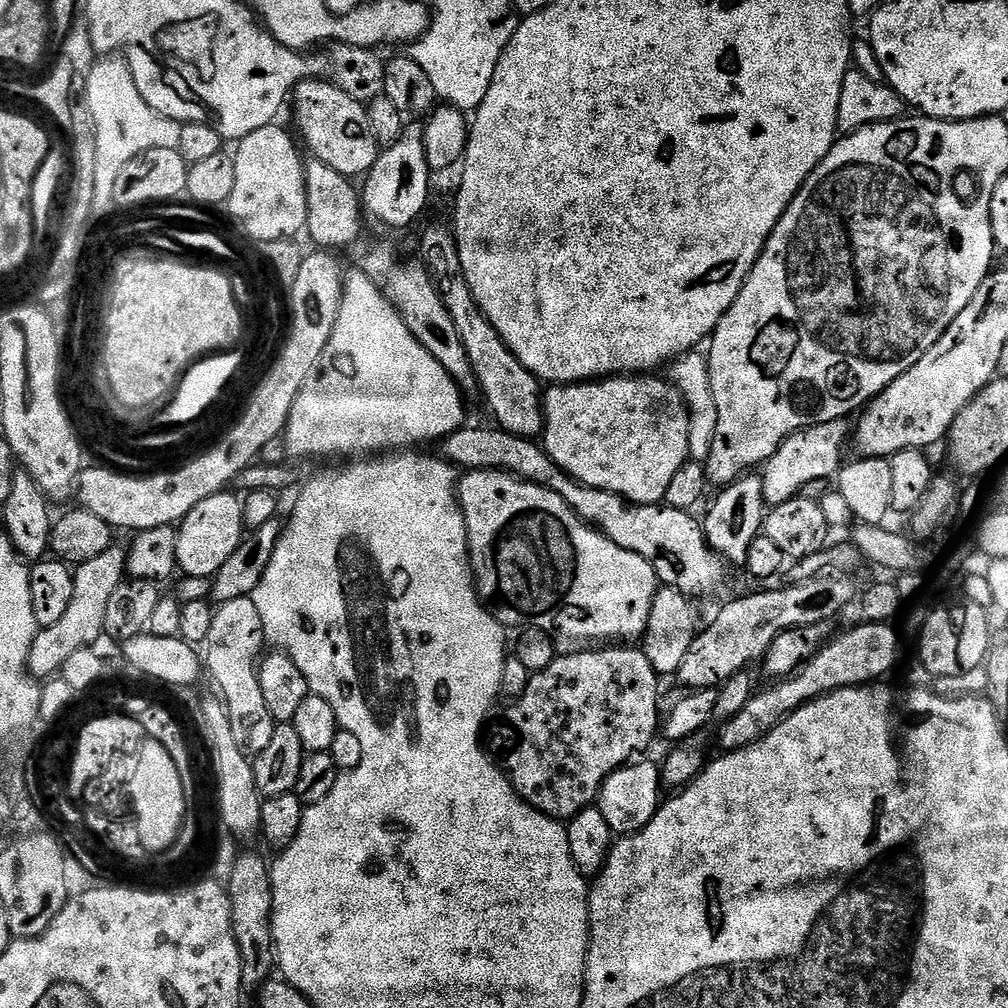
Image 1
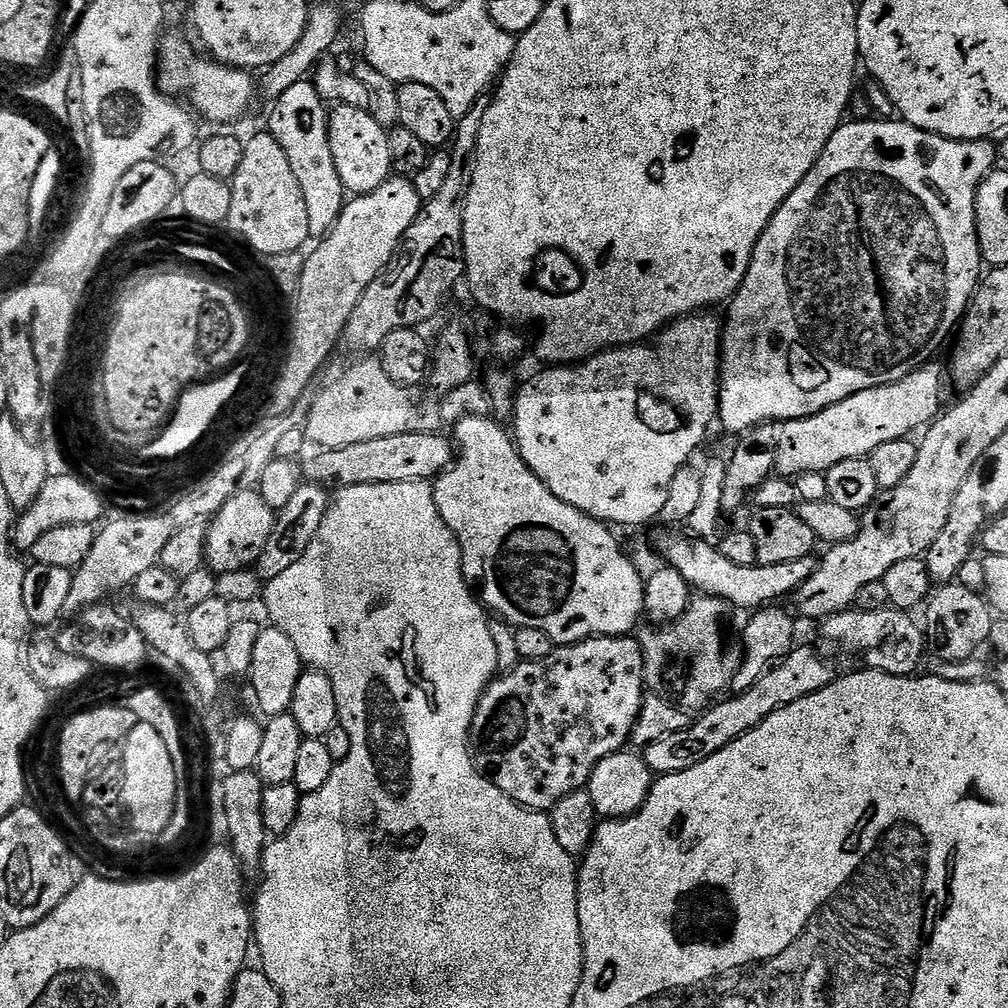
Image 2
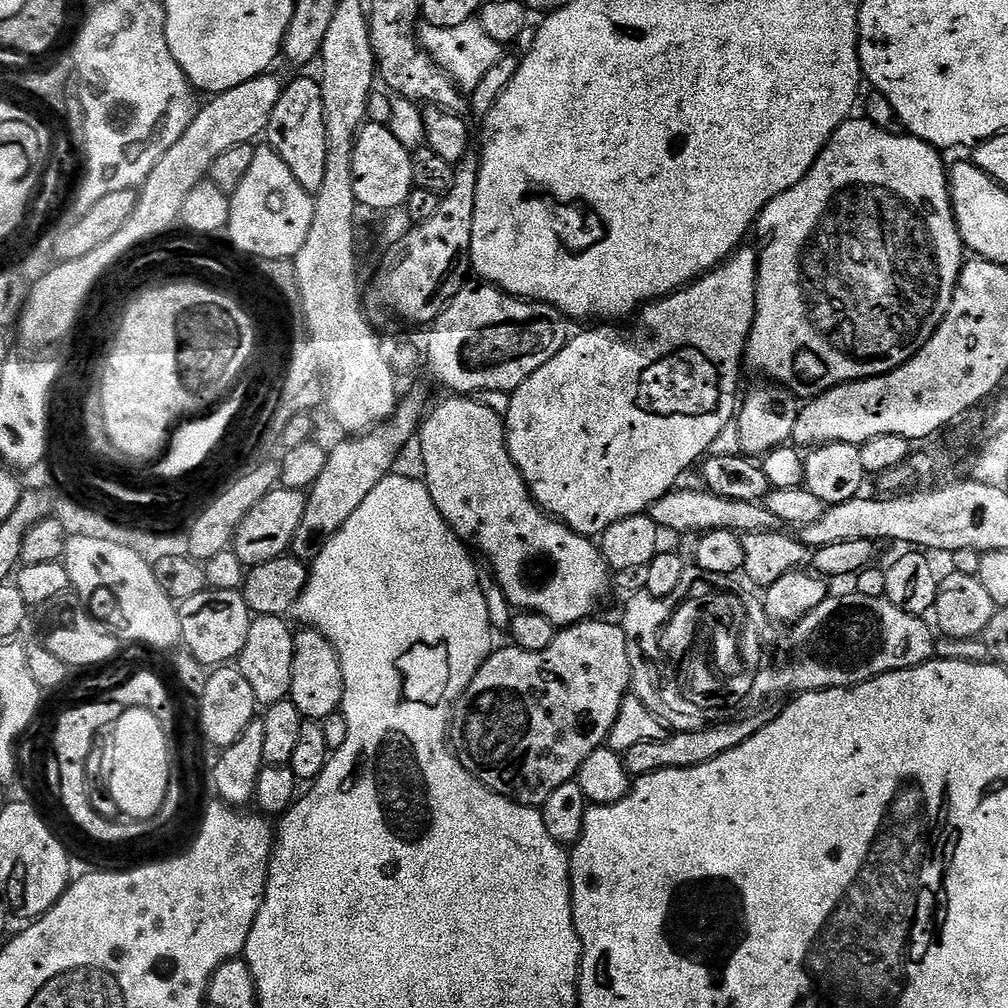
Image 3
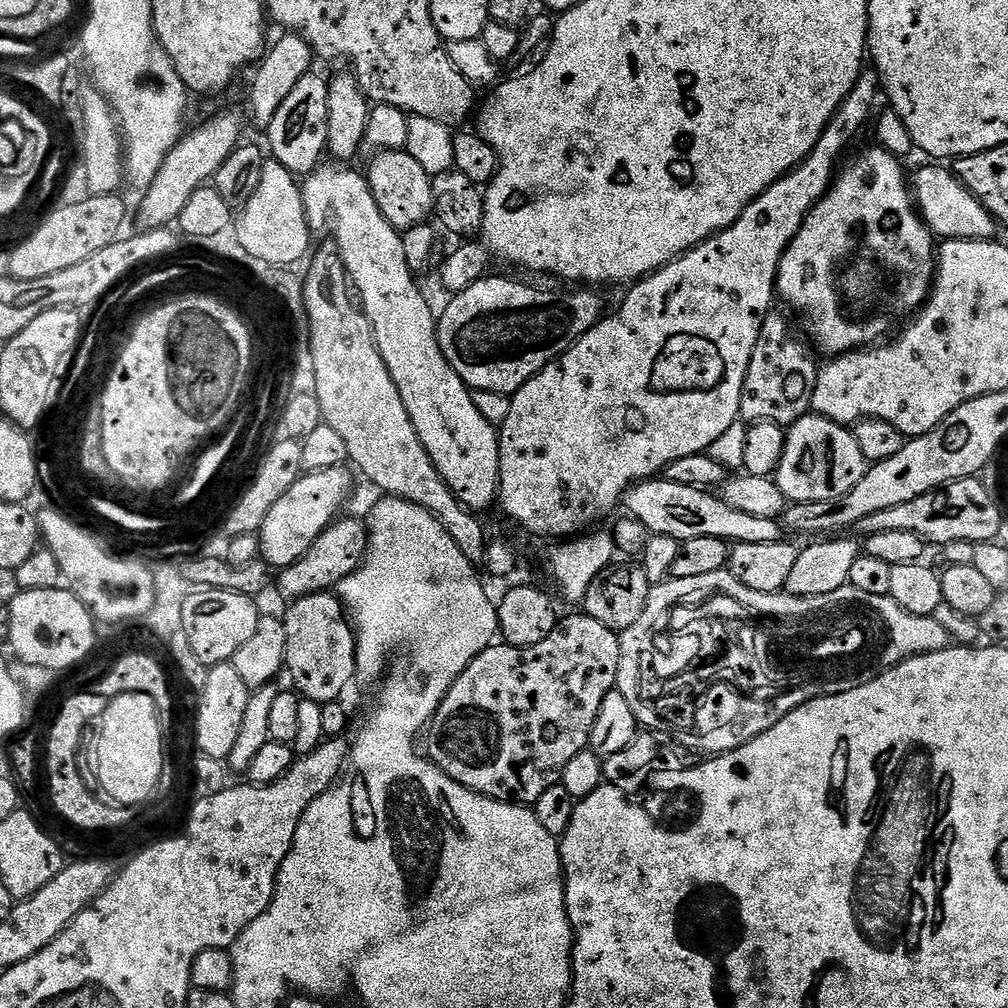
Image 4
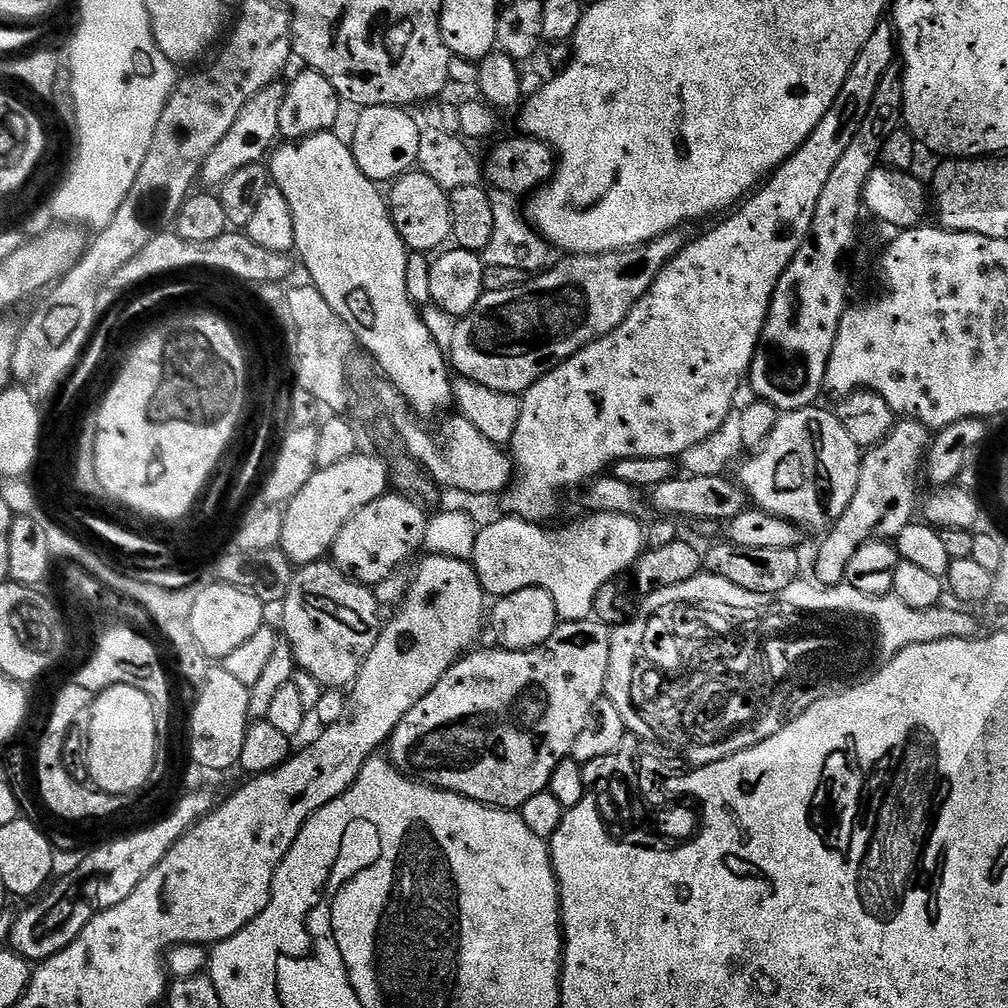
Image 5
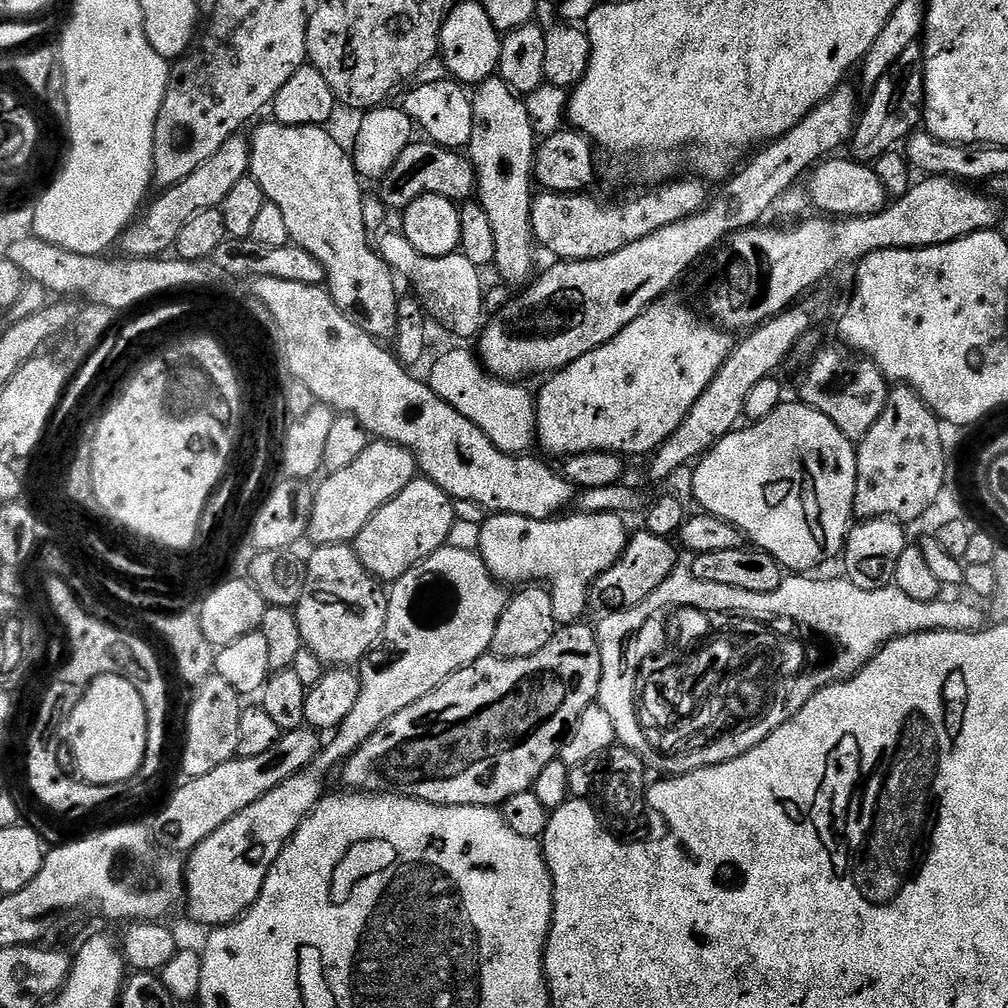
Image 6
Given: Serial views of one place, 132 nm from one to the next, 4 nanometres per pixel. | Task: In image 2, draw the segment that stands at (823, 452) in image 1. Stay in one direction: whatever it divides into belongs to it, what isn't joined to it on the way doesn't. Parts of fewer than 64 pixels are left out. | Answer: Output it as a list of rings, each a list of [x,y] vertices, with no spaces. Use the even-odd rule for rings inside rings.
[[[929,362],[898,382],[862,390],[813,416],[783,421],[779,429],[776,472],[789,478],[807,472],[826,474],[838,466],[838,462],[871,457],[882,442],[903,440],[919,433],[941,415],[945,407],[944,380],[946,384],[945,369],[943,372],[936,362]]]

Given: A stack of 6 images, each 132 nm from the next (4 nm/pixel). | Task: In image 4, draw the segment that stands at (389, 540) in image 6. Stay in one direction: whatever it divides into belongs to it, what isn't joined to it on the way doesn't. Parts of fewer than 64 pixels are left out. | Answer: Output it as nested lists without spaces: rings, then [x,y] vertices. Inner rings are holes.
[[[337,519],[318,537],[314,546],[298,558],[289,568],[279,569],[278,588],[285,601],[301,600],[304,596],[335,589],[350,574],[354,574],[364,561],[364,551],[368,548],[368,529],[365,521]]]

